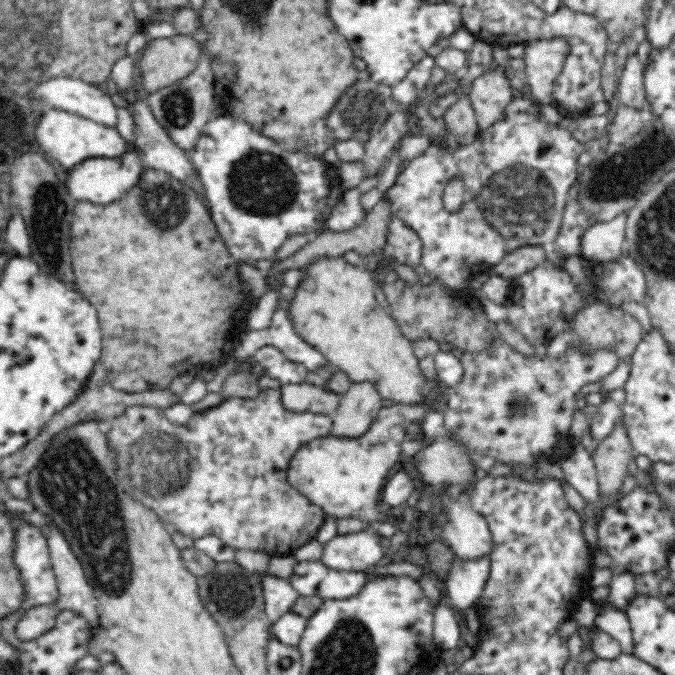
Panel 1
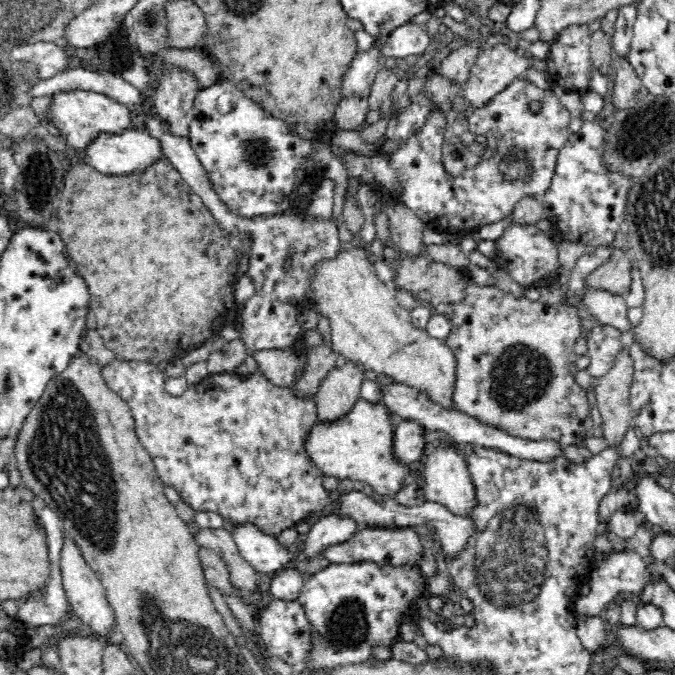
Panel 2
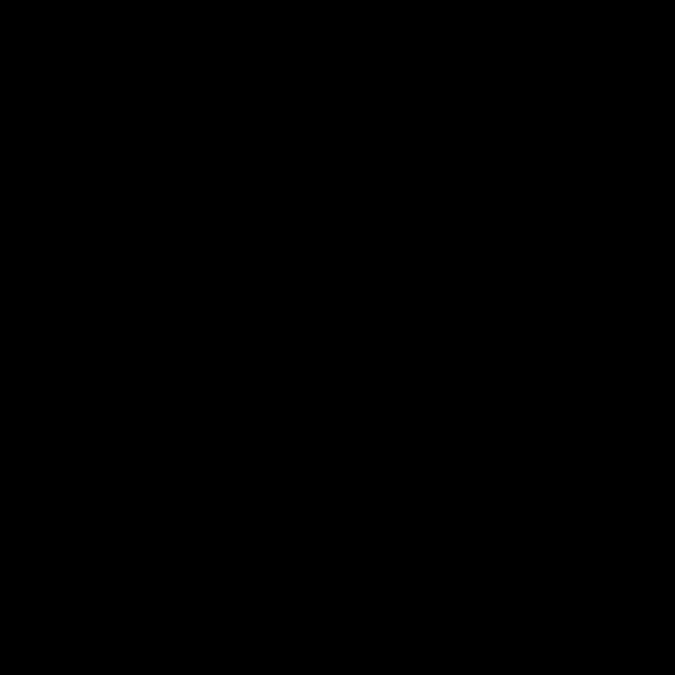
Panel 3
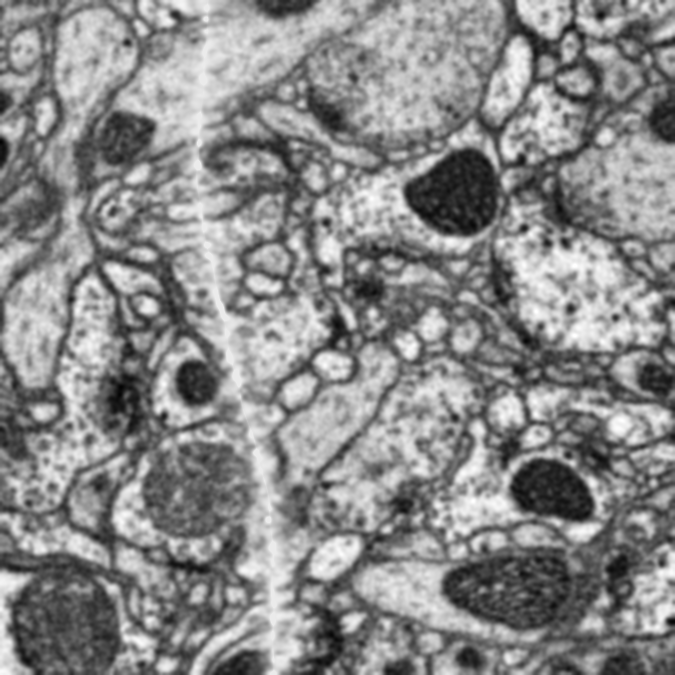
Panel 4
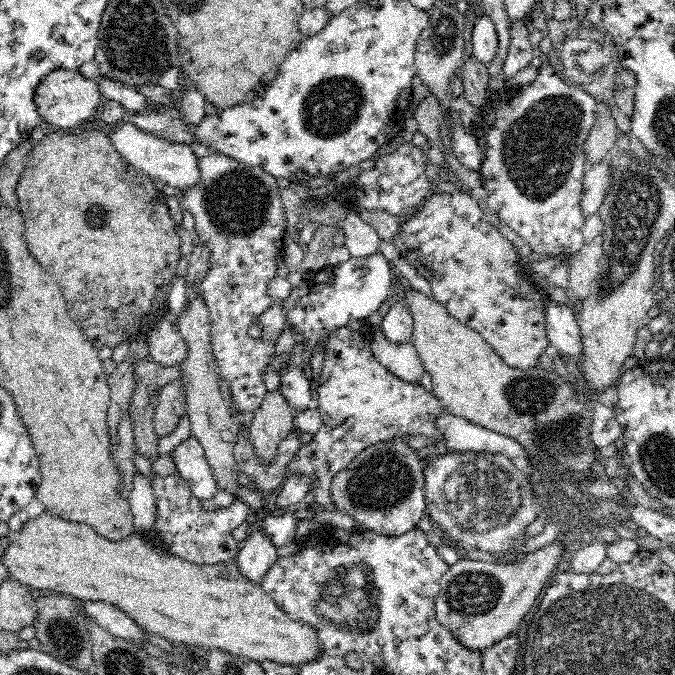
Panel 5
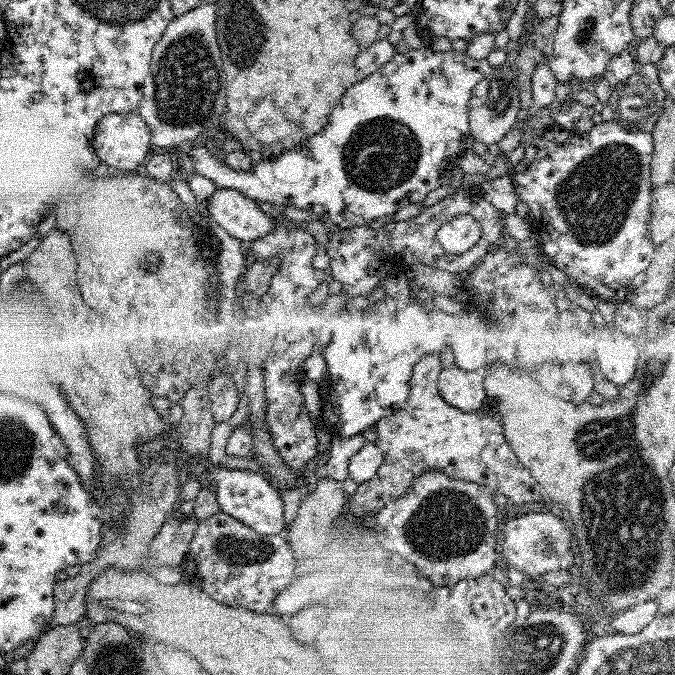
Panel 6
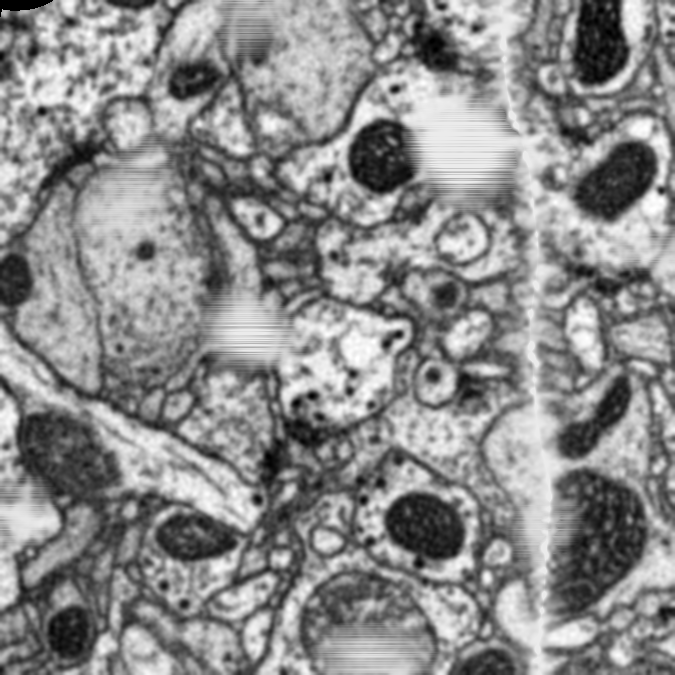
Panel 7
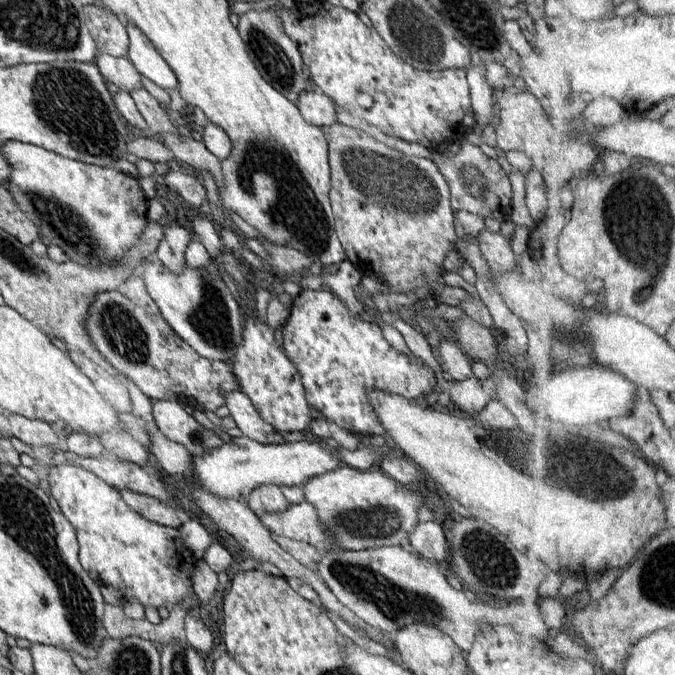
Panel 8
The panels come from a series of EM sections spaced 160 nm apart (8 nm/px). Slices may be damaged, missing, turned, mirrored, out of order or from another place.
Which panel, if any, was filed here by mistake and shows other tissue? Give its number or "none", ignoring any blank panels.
8

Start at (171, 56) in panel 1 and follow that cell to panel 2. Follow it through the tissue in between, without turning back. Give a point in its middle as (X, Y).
(187, 23)

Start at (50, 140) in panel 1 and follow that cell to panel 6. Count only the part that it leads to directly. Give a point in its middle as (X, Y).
(122, 140)

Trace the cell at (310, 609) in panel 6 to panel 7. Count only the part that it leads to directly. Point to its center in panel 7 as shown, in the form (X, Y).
(254, 638)

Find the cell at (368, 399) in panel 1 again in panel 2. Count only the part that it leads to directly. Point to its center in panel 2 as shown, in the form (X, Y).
(336, 396)

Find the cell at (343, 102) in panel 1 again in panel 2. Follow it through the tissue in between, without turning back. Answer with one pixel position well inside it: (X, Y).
(360, 76)

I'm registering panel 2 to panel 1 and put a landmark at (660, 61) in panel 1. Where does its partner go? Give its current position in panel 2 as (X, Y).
(654, 29)

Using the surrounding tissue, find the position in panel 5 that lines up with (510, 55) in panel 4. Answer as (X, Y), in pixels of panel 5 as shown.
(101, 138)

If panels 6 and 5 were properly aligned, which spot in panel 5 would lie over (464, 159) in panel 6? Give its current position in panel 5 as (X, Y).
(413, 109)

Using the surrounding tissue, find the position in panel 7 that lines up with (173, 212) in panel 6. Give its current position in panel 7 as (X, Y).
(175, 202)

